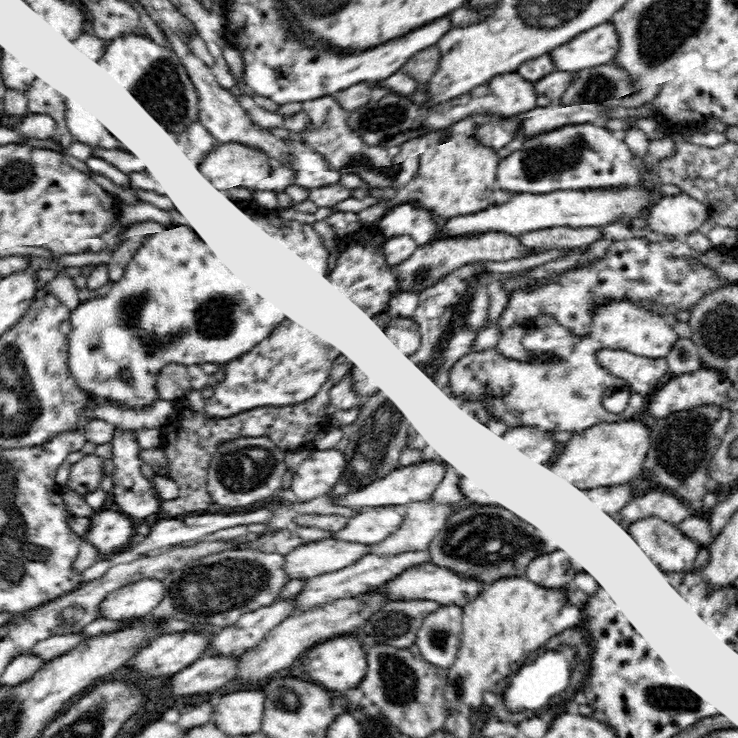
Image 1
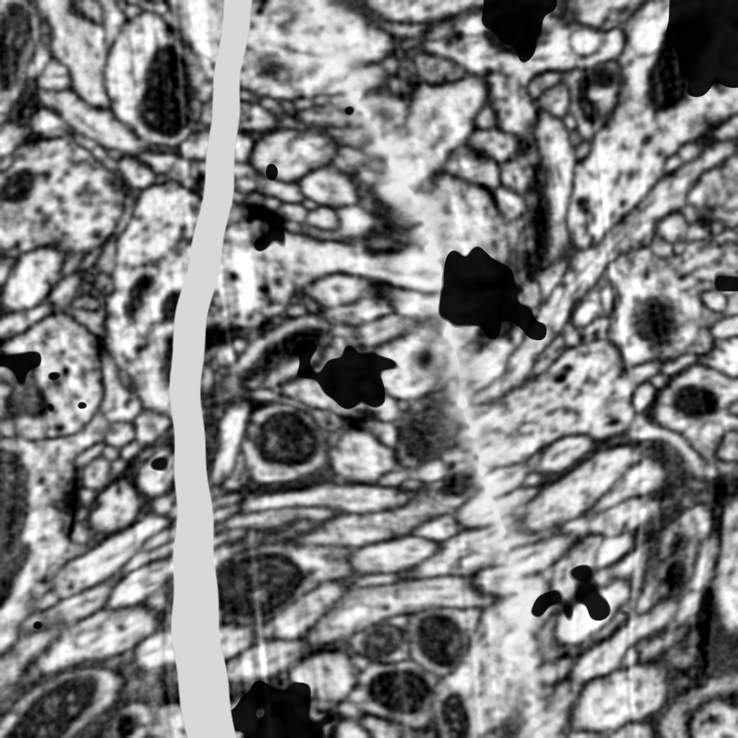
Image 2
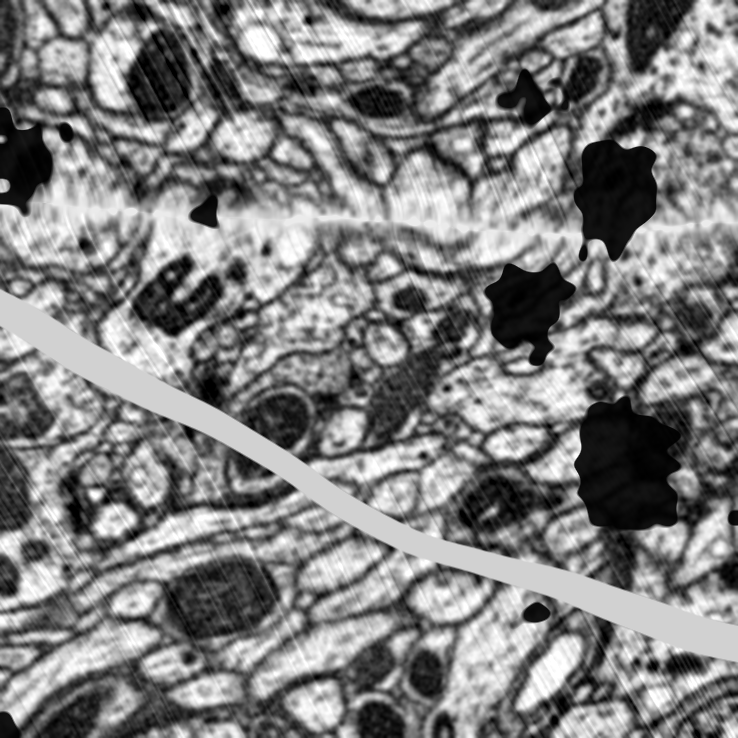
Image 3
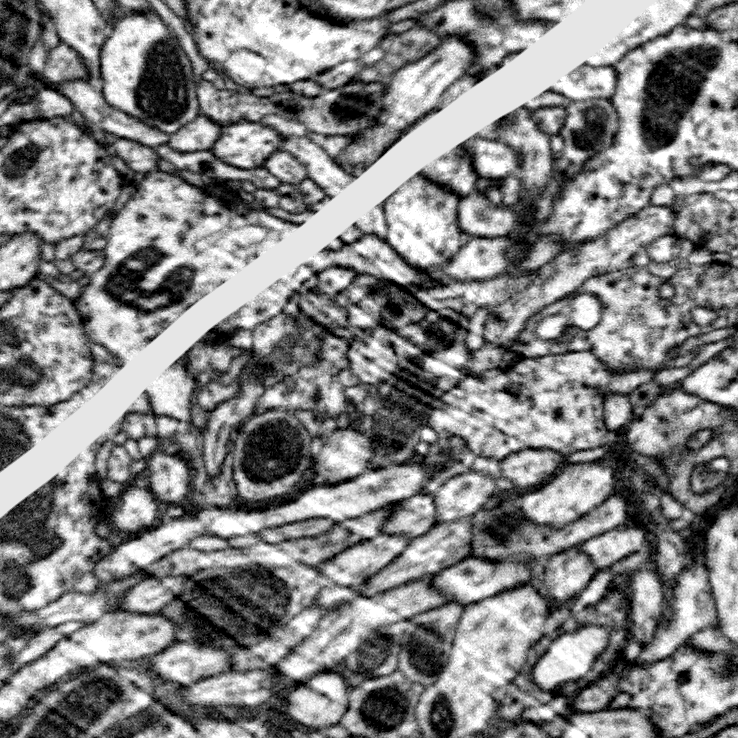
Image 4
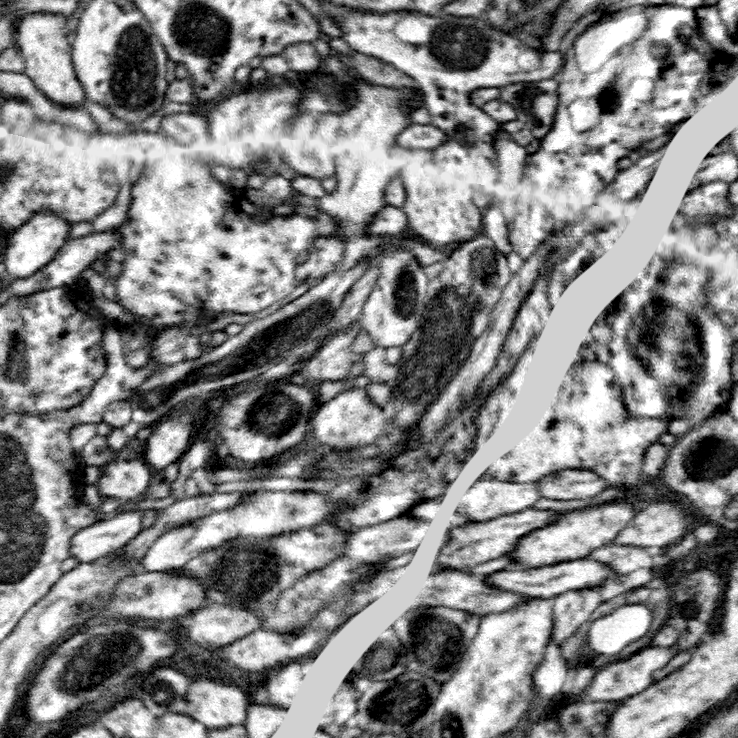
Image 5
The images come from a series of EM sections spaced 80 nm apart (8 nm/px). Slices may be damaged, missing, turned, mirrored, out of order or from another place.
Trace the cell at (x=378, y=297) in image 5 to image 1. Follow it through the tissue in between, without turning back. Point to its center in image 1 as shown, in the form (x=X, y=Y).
(x=402, y=338)

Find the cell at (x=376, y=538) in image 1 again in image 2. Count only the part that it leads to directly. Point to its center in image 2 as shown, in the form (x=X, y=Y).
(x=440, y=527)

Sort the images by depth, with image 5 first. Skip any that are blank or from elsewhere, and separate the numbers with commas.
5, 2, 4, 3, 1

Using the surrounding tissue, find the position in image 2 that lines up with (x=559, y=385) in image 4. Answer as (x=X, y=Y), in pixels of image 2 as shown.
(x=587, y=374)

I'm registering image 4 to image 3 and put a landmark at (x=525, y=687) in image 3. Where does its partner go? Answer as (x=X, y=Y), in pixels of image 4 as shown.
(x=528, y=677)

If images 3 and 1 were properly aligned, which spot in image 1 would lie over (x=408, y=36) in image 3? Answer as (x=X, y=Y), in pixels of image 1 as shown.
(x=397, y=52)

